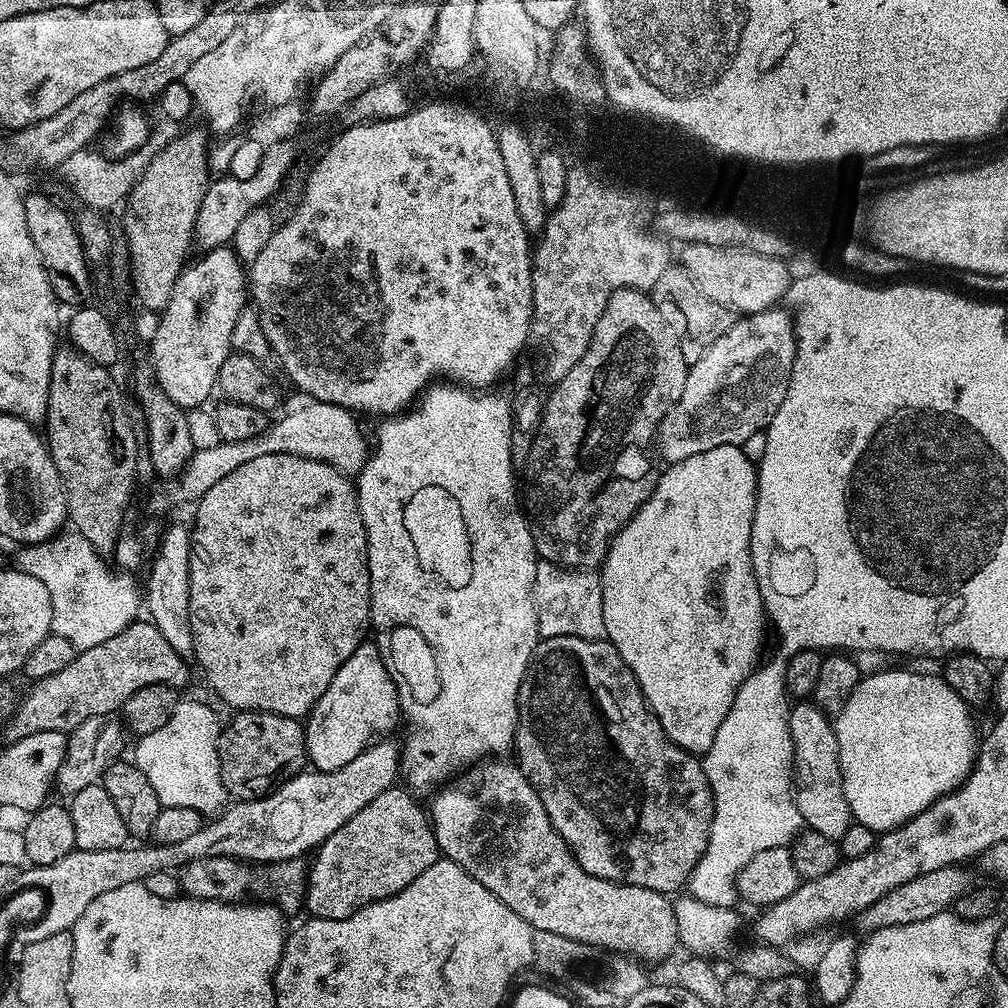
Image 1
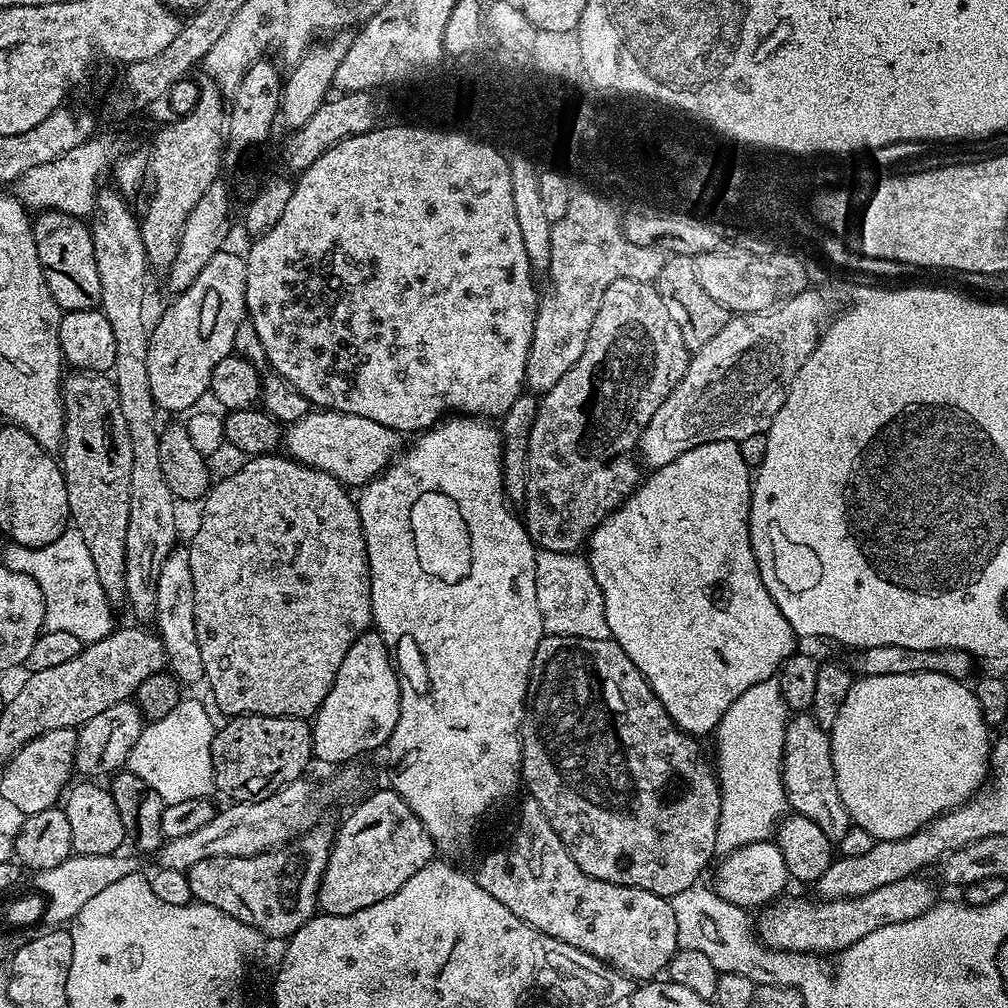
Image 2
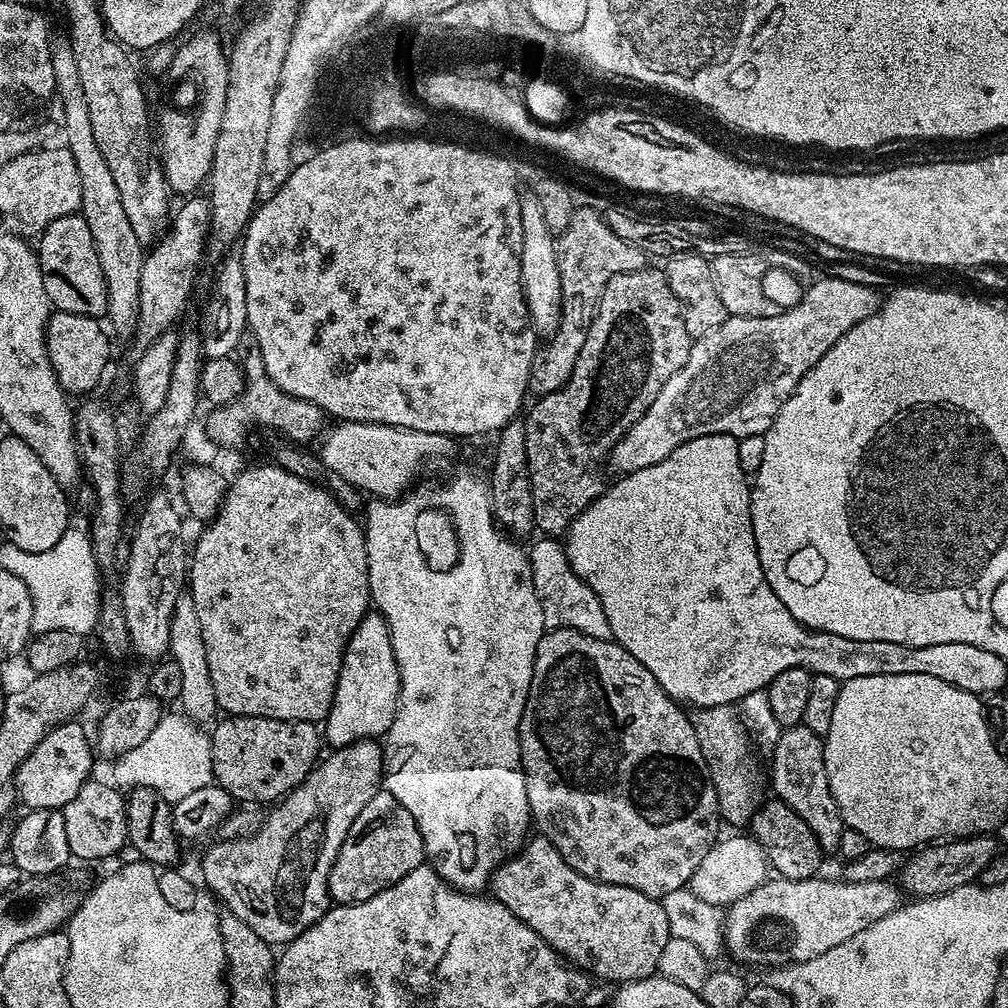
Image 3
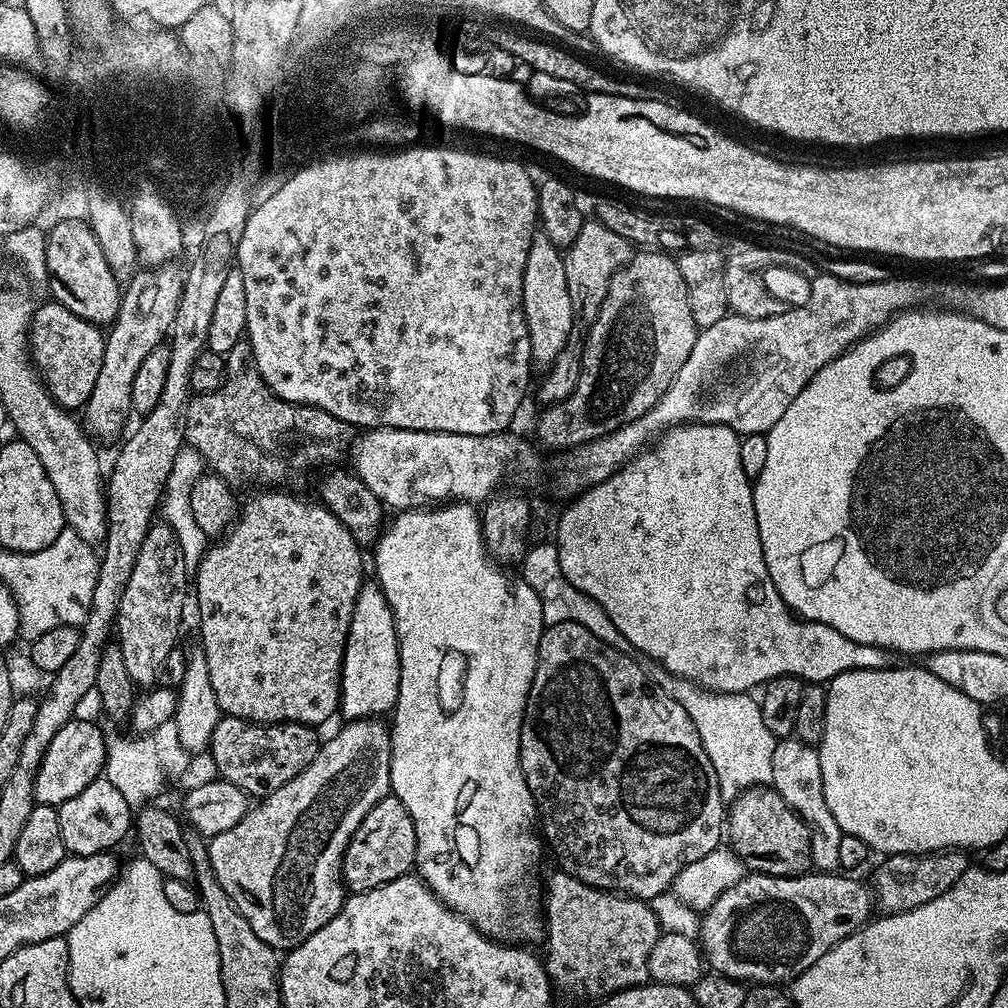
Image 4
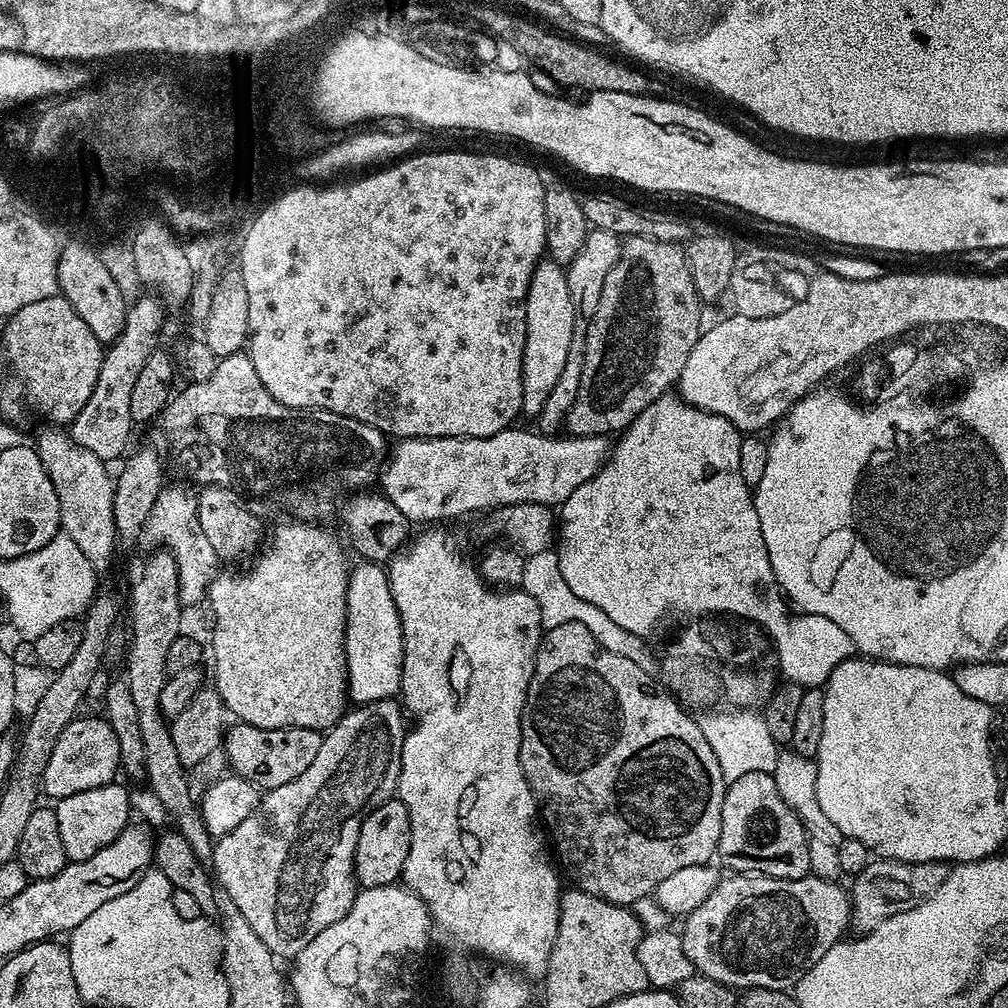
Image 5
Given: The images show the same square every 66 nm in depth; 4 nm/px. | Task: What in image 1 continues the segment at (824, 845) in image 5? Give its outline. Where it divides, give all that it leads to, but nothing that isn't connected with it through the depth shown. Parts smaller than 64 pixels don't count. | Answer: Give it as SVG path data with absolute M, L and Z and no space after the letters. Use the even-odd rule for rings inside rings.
M796 702L788 714L794 765L794 799L800 819L811 831L839 842L854 823L842 786L838 738L833 721L812 702Z

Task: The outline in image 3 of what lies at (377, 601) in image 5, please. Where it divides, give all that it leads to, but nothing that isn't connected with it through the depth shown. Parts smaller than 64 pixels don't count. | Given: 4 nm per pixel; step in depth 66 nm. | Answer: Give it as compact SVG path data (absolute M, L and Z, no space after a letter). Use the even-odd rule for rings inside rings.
M369 611L367 616L354 630L354 634L348 638L344 645L344 661L338 674L338 686L336 687L336 701L330 706L328 715L322 724L322 736L325 741L332 743L333 749L344 748L347 744L361 739L383 737L390 730L394 722L396 704L400 700L400 671L394 658L394 650L390 646L390 634L388 624L379 612Z

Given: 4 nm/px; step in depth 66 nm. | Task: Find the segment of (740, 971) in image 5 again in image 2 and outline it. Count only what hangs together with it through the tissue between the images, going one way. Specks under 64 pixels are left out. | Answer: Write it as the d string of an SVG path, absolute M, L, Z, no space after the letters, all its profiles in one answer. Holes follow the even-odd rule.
M923 875L907 876L898 882L890 882L890 886L878 886L878 890L870 890L870 894L853 896L846 900L816 901L803 900L796 896L793 900L777 899L769 903L754 920L754 932L760 943L767 948L779 952L802 952L805 954L839 953L849 948L858 938L866 938L866 934L874 934L882 926L894 926L898 922L908 922L910 918L918 918L926 914L938 896Z

